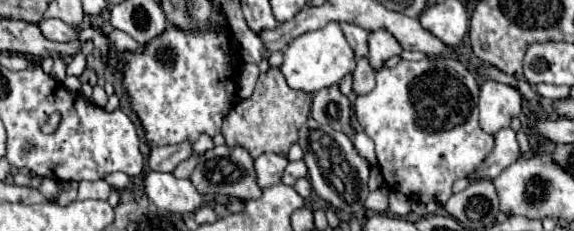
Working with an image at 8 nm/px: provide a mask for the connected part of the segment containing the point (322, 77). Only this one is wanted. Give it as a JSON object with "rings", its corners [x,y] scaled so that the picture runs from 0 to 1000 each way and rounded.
{"rings":[[[573,91],[566,117],[528,143],[524,160],[510,169],[493,221],[493,281],[486,299],[497,325],[500,368],[507,385],[549,403],[556,385],[591,359],[605,316],[618,307],[618,238],[615,238],[608,186],[601,177],[591,100]]]}

